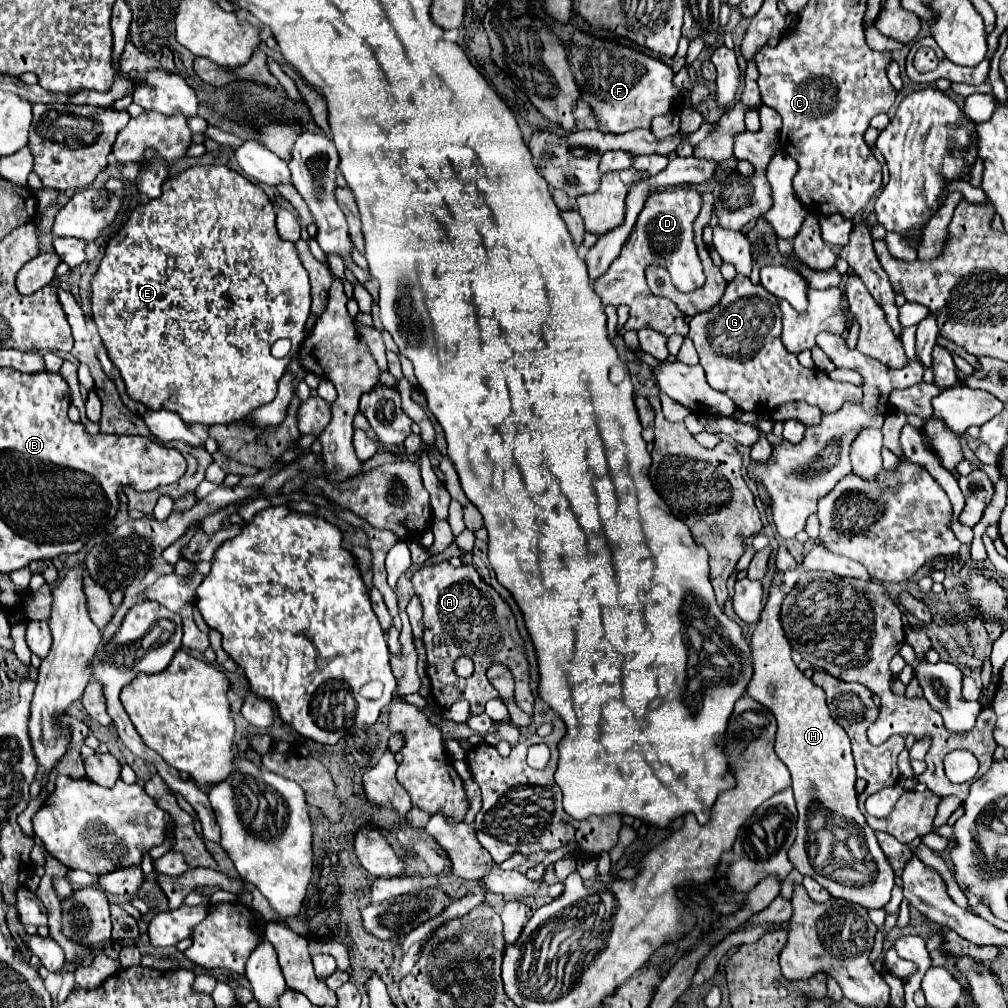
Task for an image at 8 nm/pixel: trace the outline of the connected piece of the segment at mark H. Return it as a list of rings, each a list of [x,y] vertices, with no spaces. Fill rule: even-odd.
[[[777,570],[775,580],[769,592],[767,606],[761,612],[761,620],[755,626],[751,646],[753,646],[753,680],[747,688],[747,694],[755,698],[757,702],[765,704],[777,718],[777,740],[775,740],[775,752],[783,760],[783,764],[789,768],[791,778],[793,778],[793,792],[795,792],[795,802],[799,810],[799,820],[797,820],[797,838],[795,844],[789,850],[789,860],[791,864],[803,874],[815,878],[833,898],[843,898],[855,904],[861,904],[863,908],[883,908],[889,898],[891,890],[895,886],[893,878],[895,872],[887,860],[887,856],[881,852],[881,846],[877,842],[875,830],[871,828],[857,808],[857,792],[855,792],[855,764],[851,756],[851,744],[847,732],[831,718],[829,708],[825,704],[825,692],[815,686],[811,680],[803,676],[803,672],[795,666],[791,660],[791,648],[789,642],[785,640],[785,634],[781,632],[779,624],[779,610],[781,610],[781,600],[785,594],[779,588],[783,574]],[[811,808],[821,808],[829,810],[833,814],[839,814],[843,818],[853,820],[857,826],[863,828],[865,832],[865,842],[871,852],[871,858],[877,864],[877,880],[869,886],[843,886],[839,882],[833,882],[821,874],[817,874],[809,862],[807,856],[807,818]]]

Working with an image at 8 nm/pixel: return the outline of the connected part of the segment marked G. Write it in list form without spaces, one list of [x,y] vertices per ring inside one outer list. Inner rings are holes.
[[[737,274],[727,284],[723,298],[709,312],[693,318],[689,336],[699,352],[709,386],[727,394],[739,410],[769,416],[785,402],[805,400],[819,406],[821,412],[835,412],[843,402],[861,398],[859,386],[833,382],[825,372],[799,364],[797,356],[781,342],[779,300],[761,284],[751,284],[749,276]]]

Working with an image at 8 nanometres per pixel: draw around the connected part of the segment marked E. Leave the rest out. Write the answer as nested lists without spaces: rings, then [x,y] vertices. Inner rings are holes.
[[[193,166],[185,172],[181,172],[175,178],[169,178],[163,184],[163,196],[137,206],[123,230],[111,238],[111,242],[105,248],[105,256],[91,280],[93,296],[91,296],[91,310],[93,310],[93,320],[99,328],[99,336],[103,340],[103,346],[107,348],[107,354],[111,362],[117,366],[121,378],[125,380],[127,394],[133,400],[143,402],[151,410],[171,410],[177,412],[187,424],[233,424],[249,416],[251,410],[257,406],[263,406],[271,402],[277,394],[277,382],[285,374],[289,362],[297,356],[301,342],[305,338],[305,322],[309,316],[311,308],[311,296],[309,296],[309,278],[307,272],[297,256],[295,244],[285,242],[279,238],[277,228],[275,228],[275,208],[267,194],[235,170],[229,170],[227,166]],[[279,338],[289,338],[293,348],[291,354],[275,360],[271,356],[271,346]]]

